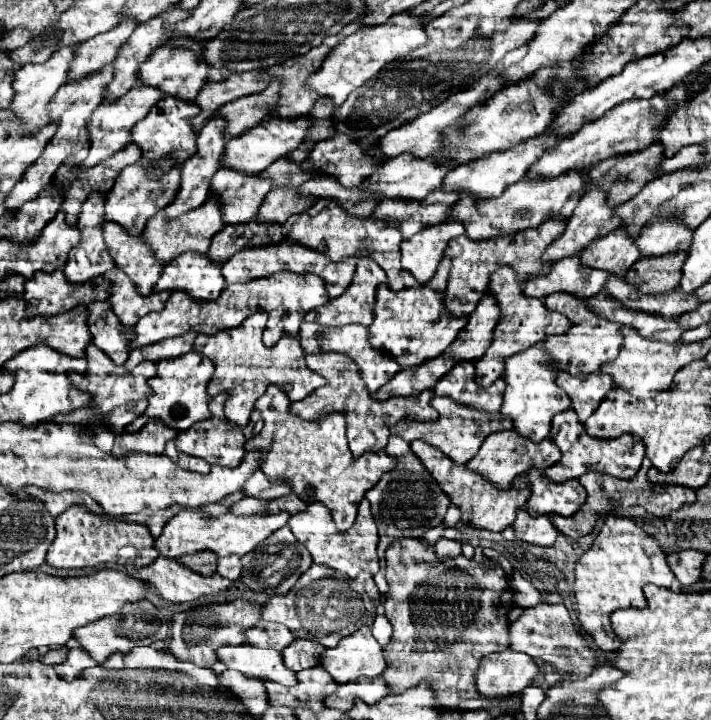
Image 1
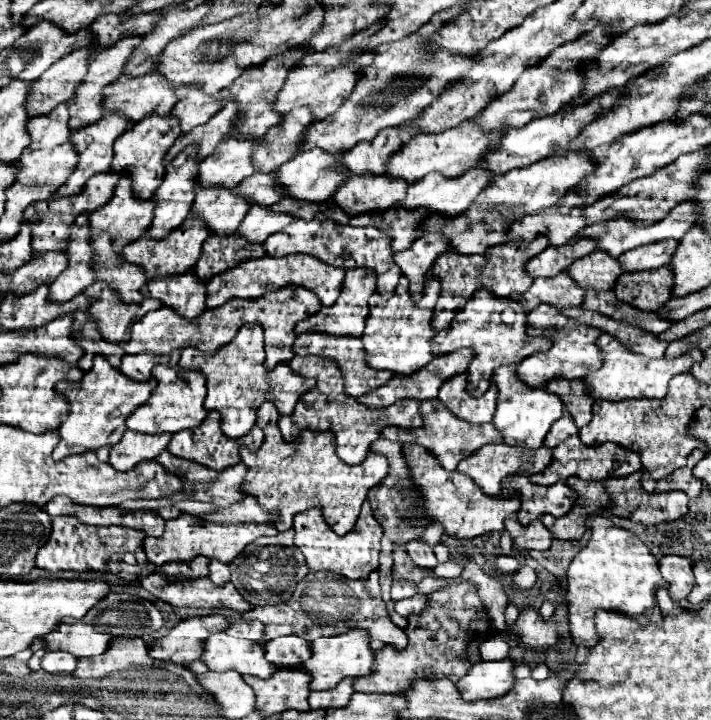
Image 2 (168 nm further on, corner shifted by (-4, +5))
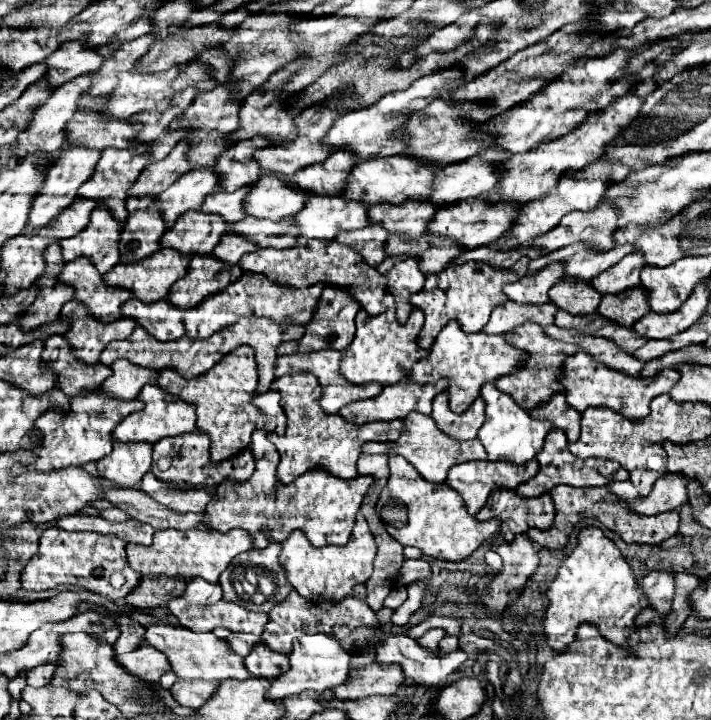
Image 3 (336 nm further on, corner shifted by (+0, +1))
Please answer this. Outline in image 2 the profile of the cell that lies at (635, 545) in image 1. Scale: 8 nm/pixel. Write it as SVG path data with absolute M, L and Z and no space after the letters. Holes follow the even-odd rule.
M597 515L591 521L589 543L573 557L567 569L567 611L569 635L577 647L591 647L595 643L593 615L599 609L637 617L655 609L657 589L667 587L659 573L657 559L637 535L615 527L607 517Z

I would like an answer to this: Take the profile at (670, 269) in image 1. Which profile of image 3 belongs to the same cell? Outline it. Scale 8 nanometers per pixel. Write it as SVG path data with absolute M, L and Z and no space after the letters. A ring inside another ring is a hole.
M627 289L627 293L615 293L615 297L603 297L597 313L603 317L617 321L625 327L635 325L639 317L649 313L647 309L647 289Z

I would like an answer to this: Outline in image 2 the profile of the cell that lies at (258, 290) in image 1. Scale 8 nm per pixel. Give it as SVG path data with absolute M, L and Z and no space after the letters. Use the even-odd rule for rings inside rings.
M289 285L287 289L271 291L263 301L227 301L227 305L221 305L219 309L211 309L211 313L201 313L201 317L195 319L195 325L191 321L183 321L177 313L171 313L171 309L157 309L147 313L143 321L137 321L131 329L131 339L127 343L121 343L125 353L137 355L137 353L155 353L155 355L169 355L173 349L183 347L197 347L207 353L215 353L219 347L231 343L231 339L237 335L237 331L245 323L259 323L265 331L265 367L275 369L275 365L289 361L295 353L291 353L291 345L295 341L295 325L301 319L307 319L309 315L319 313L321 305L315 293L307 293L307 289L299 289Z

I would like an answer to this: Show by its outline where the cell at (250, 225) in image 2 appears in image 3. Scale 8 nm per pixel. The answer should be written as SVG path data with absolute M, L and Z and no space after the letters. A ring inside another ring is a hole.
M229 233L229 235L221 237L219 245L213 249L213 255L229 265L237 265L241 255L245 255L249 251L257 251L257 249L259 247L251 241L247 241L247 237L237 237L237 235Z

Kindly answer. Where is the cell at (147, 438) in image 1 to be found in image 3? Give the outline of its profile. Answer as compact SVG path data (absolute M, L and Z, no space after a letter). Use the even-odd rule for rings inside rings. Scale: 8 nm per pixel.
M121 441L113 443L115 449L111 455L103 457L103 461L97 461L97 471L103 479L109 479L117 487L135 489L143 475L151 469L151 443L129 443L123 445Z

